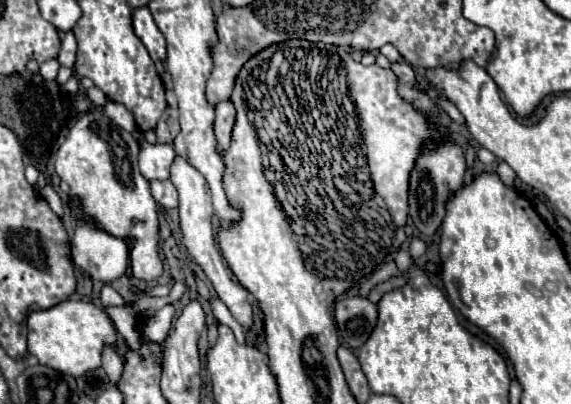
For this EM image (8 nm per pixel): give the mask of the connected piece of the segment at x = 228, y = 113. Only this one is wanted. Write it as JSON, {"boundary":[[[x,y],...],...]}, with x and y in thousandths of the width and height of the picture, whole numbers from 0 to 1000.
{"boundary":[[[403,245],[378,255],[375,324],[378,324],[378,344],[382,344],[389,374],[396,374],[396,364],[403,359],[403,334],[406,334],[410,304],[413,304],[413,270],[410,270],[410,255],[406,255]]]}

